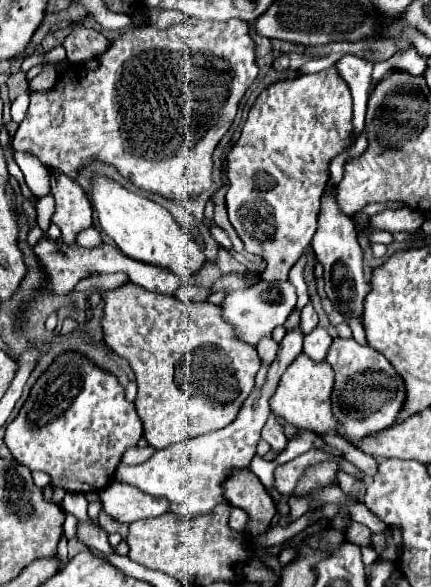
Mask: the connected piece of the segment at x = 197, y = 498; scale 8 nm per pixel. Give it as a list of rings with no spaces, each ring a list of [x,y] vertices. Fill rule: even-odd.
[[[292,330],[284,336],[278,348],[276,360],[268,368],[268,376],[262,388],[254,388],[254,392],[248,396],[246,404],[242,404],[238,416],[234,422],[230,422],[222,430],[214,430],[190,440],[184,440],[180,444],[168,446],[166,450],[154,452],[144,464],[138,466],[126,466],[120,464],[116,470],[116,480],[126,482],[130,486],[140,488],[146,494],[166,498],[168,500],[168,512],[174,514],[180,522],[194,520],[202,514],[210,514],[214,506],[226,504],[224,500],[224,482],[232,472],[244,470],[250,466],[250,460],[256,454],[256,444],[260,440],[262,426],[270,414],[270,396],[274,394],[274,388],[278,388],[278,380],[282,372],[294,362],[294,358],[302,352],[302,334],[300,330]]]

